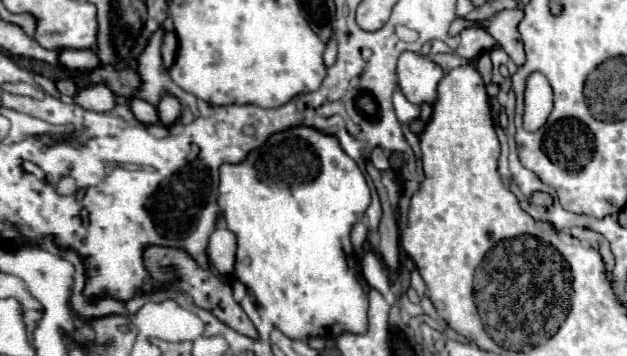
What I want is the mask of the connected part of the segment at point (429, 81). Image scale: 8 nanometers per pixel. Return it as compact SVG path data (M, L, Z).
M402 52L398 58L398 84L402 84L400 90L412 104L432 104L442 76L444 70L428 56L418 52Z

